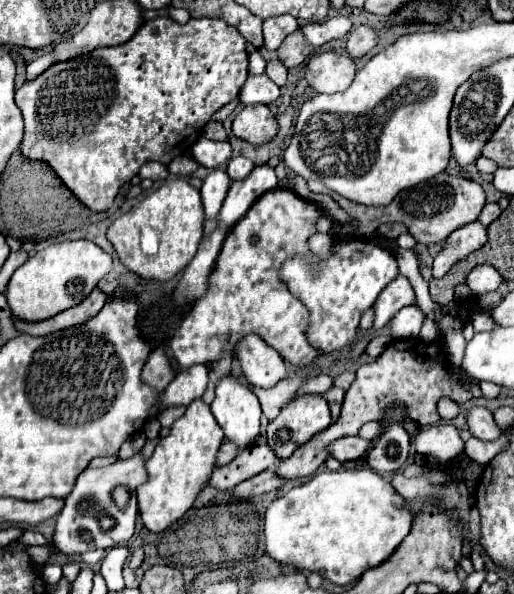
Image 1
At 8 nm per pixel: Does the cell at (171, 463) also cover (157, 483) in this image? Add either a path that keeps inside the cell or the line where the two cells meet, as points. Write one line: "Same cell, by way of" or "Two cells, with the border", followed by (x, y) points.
Same cell, by way of (163, 471)

